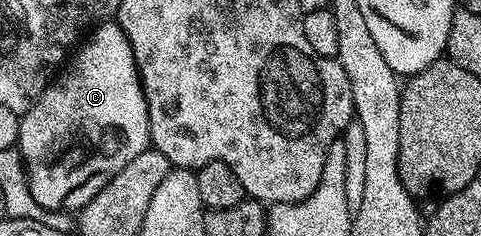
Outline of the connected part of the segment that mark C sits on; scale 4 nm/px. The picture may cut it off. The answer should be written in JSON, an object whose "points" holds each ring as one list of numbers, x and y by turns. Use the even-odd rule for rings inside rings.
{"points":[[116,22,99,23,61,72,34,105,21,113,16,149,25,165,27,186,39,207,74,214,92,202,136,154,151,147,150,127,132,46]]}

